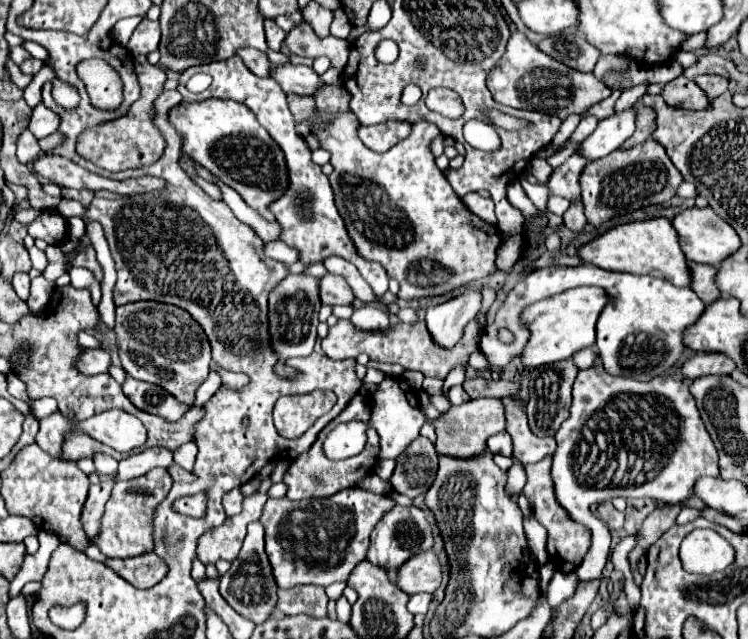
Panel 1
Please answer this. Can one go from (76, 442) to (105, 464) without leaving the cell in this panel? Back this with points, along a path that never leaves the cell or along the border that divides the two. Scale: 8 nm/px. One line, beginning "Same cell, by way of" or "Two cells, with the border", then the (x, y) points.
Two cells, with the border (93, 459), (93, 457), (96, 454), (102, 453), (113, 456), (116, 460), (119, 461)

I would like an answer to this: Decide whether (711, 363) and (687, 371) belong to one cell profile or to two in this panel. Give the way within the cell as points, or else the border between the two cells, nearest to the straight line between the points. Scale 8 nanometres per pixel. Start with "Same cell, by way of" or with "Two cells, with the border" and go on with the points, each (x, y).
Same cell, by way of (699, 361)

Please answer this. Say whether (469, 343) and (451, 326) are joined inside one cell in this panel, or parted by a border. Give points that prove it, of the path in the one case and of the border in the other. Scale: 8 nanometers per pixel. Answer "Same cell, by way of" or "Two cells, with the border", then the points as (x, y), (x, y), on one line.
Two cells, with the border (425, 309), (426, 328), (432, 340), (440, 348), (445, 348), (446, 350), (451, 350), (456, 346), (462, 339), (465, 327), (476, 318)

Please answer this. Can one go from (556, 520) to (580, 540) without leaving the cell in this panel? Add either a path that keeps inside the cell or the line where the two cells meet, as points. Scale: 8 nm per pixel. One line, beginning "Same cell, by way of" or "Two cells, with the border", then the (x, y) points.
Same cell, by way of (561, 541)

